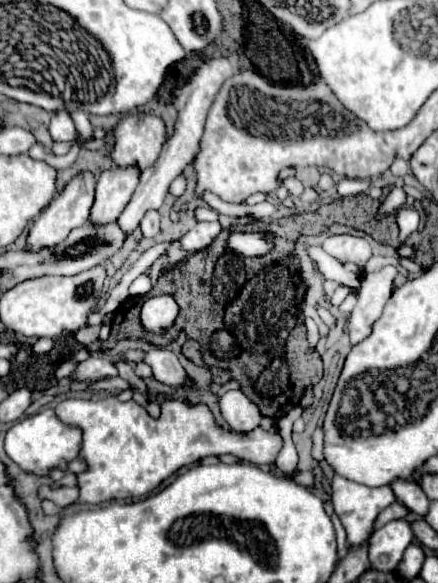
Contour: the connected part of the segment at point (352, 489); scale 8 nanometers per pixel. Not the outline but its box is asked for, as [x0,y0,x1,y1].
[332,474,394,548]

